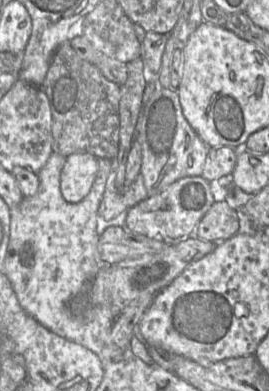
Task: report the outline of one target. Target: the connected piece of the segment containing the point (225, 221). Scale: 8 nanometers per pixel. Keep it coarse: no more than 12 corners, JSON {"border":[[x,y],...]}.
{"border":[[215,202],[191,236],[223,242],[240,231],[236,209]]}

